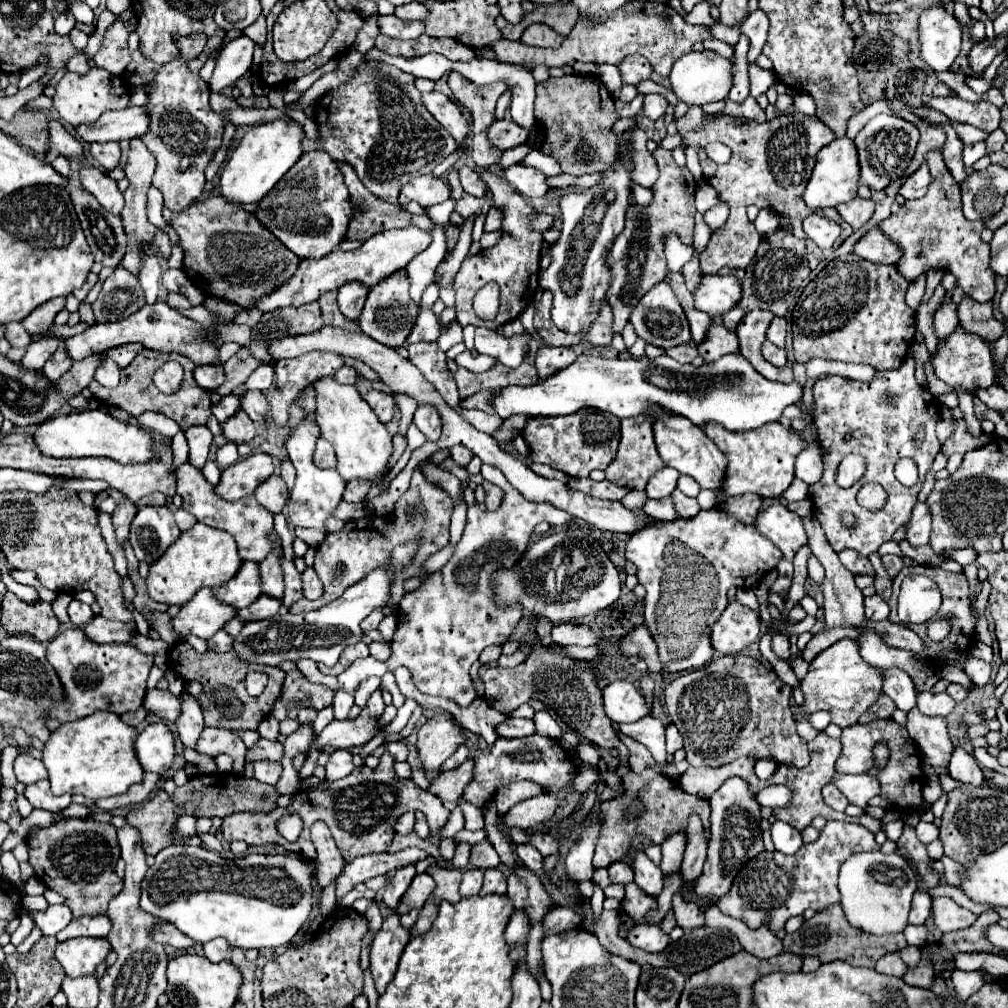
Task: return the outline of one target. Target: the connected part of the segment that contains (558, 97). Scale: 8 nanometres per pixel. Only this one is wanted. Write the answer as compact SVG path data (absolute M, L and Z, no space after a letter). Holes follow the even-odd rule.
M564 75L560 79L550 77L546 83L540 83L536 89L534 115L540 119L546 135L540 151L552 155L562 169L572 169L572 175L580 177L586 173L600 173L616 159L618 137L610 133L610 127L618 121L614 101L606 85L594 75ZM542 85L546 87L546 101L540 99Z

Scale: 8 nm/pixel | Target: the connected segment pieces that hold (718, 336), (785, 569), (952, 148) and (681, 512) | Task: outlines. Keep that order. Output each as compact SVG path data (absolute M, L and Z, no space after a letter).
M716 323L708 327L708 339L704 339L704 343L696 343L696 349L706 363L712 363L716 357L722 357L728 353L740 353L736 333Z
M774 503L758 513L756 529L768 537L780 551L782 563L778 563L778 579L772 583L770 591L780 593L790 589L792 583L792 561L800 547L806 545L806 533L802 527L802 519L792 513L788 507Z
M932 124L937 128L941 128L947 134L946 143L942 147L942 155L944 155L944 161L952 173L952 177L962 183L964 181L964 161L962 161L962 149L964 149L964 143L958 139L956 131L950 127L950 124Z
M678 489L672 493L672 499L674 499L674 505L676 505L676 513L678 513L678 517L694 517L694 515L698 515L700 505L698 505L696 499L686 497L686 495L680 493Z

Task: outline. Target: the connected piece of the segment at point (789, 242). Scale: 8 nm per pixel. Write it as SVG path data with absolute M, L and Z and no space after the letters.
M778 229L770 237L764 237L760 243L760 249L756 251L756 257L752 263L740 271L732 271L742 281L742 299L740 303L724 315L724 325L728 329L736 329L742 315L746 315L752 309L768 309L774 315L786 315L788 307L792 305L796 291L800 289L800 283L808 277L808 261L806 261L806 243L802 239L796 239L792 233Z

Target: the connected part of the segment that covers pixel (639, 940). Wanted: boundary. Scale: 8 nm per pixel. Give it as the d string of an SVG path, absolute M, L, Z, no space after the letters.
M632 925L626 933L626 941L648 953L660 953L668 945L670 937L658 925Z

